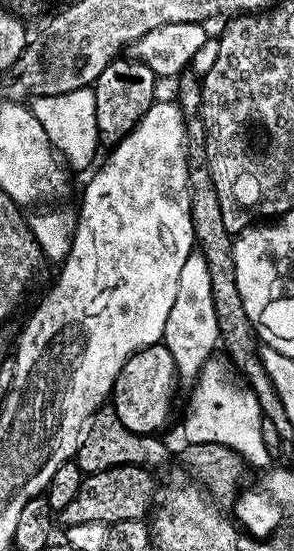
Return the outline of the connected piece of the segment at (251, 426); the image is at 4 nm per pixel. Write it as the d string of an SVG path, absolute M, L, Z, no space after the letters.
M218 359L206 361L203 370L194 378L191 410L183 421L183 441L188 445L224 444L239 453L248 466L256 465L259 471L266 470L272 464L273 454L265 447L265 439L261 439L261 423L265 420L263 412L250 388L234 385L227 378L228 366L224 365Z

